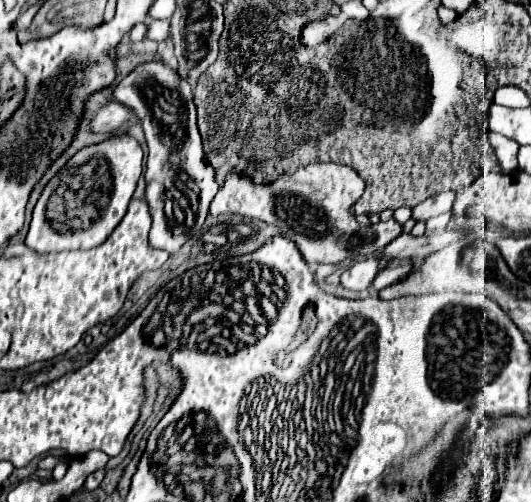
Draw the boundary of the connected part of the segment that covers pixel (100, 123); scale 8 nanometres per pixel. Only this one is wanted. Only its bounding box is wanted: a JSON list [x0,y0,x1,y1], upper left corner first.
[92,102,134,132]

